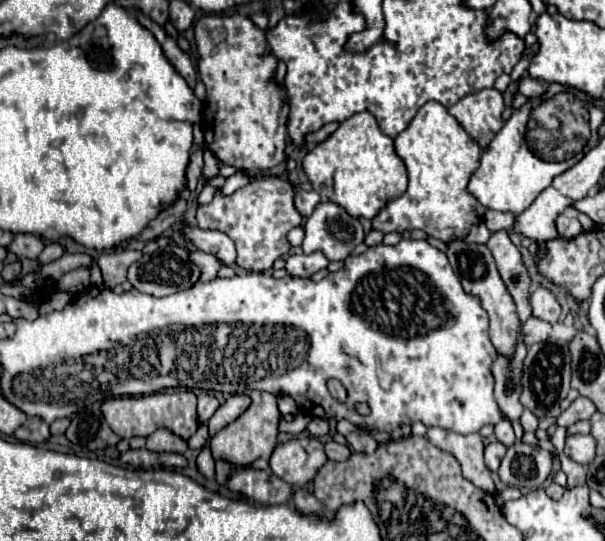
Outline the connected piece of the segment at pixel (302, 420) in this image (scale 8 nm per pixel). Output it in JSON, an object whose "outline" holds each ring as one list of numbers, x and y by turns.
{"outline":[[300,414,295,417,292,423,288,423,288,421,280,421,280,431,288,431,288,433,292,433,292,435,298,435,298,433,302,433,302,431,306,430,309,422,312,417,310,415]]}

